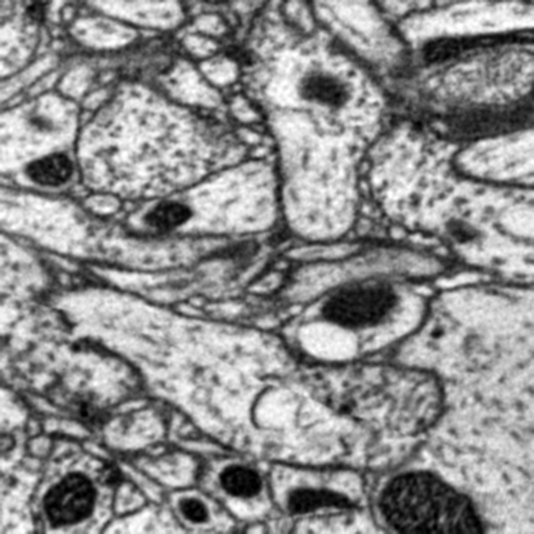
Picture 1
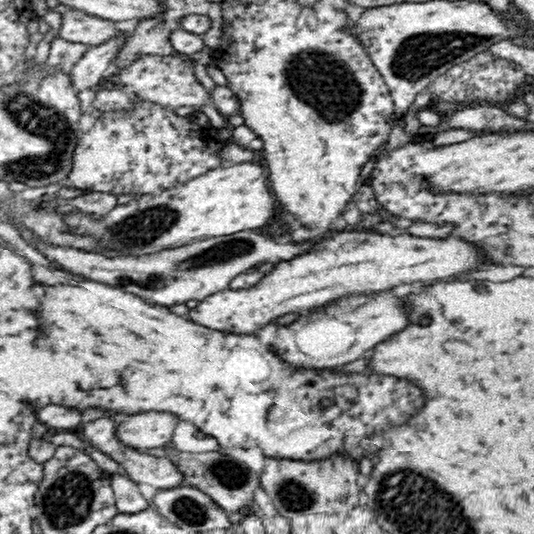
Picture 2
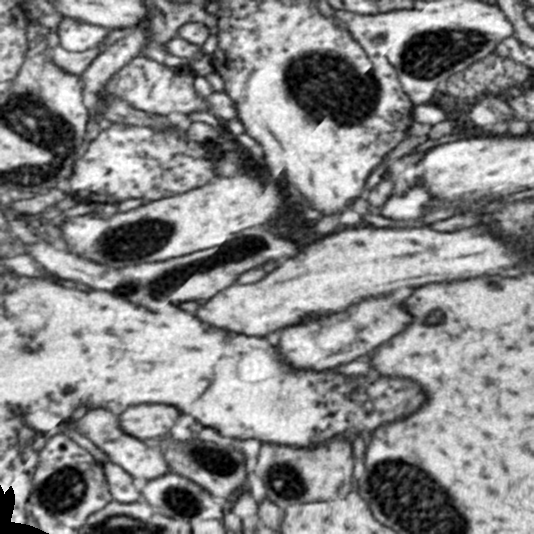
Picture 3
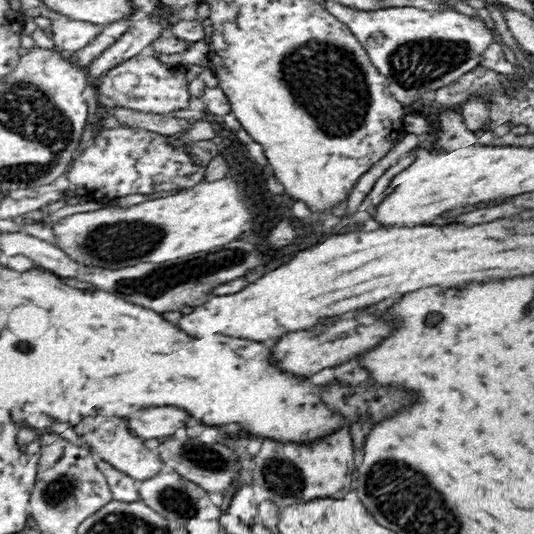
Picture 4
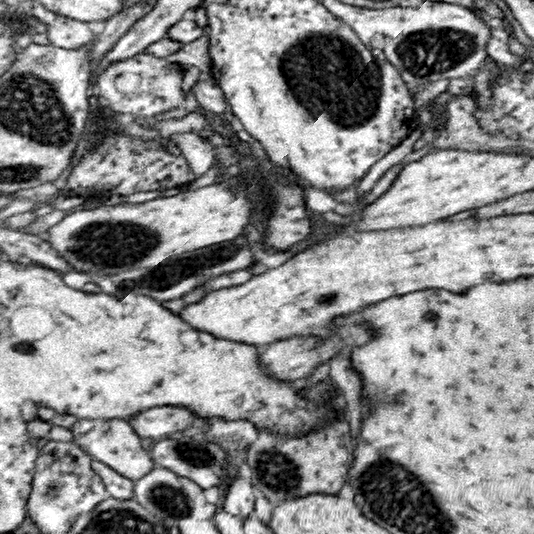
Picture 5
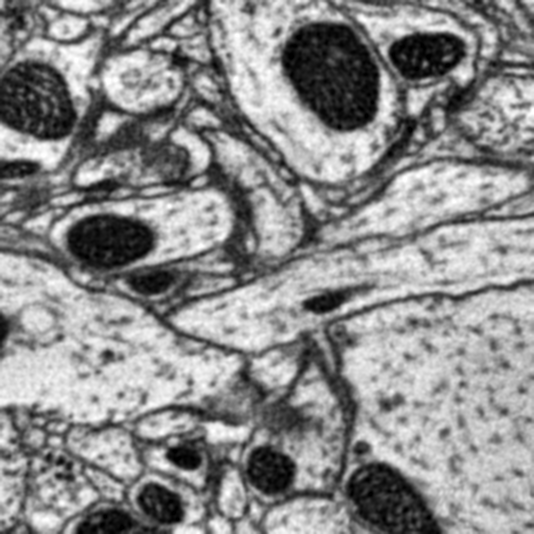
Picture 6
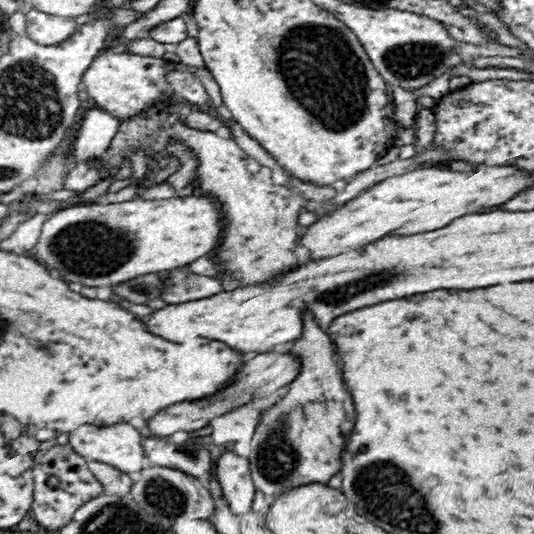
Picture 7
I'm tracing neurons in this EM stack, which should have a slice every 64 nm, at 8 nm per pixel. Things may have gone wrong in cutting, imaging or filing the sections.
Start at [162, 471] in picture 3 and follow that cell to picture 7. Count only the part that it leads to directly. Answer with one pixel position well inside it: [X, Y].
[119, 446]

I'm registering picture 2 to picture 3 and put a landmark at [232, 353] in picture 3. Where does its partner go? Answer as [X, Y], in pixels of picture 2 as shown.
[219, 356]

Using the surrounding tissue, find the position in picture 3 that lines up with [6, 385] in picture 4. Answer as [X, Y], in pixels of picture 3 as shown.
[7, 387]

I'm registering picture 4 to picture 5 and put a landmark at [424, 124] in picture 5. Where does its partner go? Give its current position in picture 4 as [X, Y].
[413, 133]

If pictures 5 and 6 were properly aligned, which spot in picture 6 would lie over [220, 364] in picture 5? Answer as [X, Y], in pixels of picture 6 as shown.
[215, 369]

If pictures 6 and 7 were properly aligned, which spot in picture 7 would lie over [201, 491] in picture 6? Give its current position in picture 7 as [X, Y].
[209, 486]

